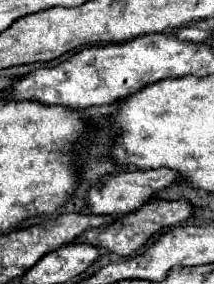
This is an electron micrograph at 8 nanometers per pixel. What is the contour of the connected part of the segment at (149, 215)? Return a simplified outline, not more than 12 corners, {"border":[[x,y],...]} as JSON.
{"border":[[151,200],[113,224],[87,230],[89,242],[131,256],[153,234],[185,222],[193,206]]}

